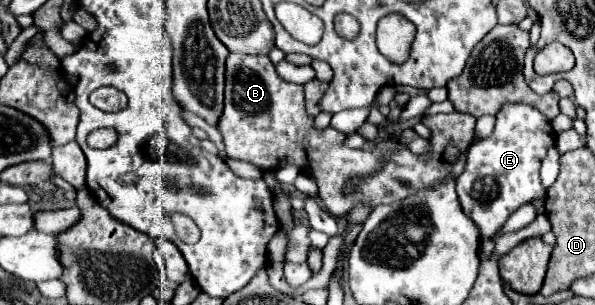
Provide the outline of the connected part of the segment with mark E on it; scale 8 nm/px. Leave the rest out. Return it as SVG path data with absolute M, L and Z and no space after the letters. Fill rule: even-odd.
M504 104L496 116L492 136L470 146L464 172L456 180L456 194L462 210L478 224L480 240L494 238L516 208L546 196L540 180L540 162L552 144L554 130L536 108L528 104Z

